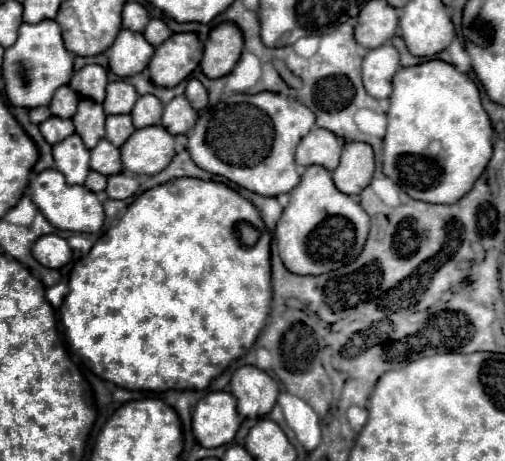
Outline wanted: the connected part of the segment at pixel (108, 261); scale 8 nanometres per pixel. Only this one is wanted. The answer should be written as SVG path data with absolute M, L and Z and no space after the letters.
M176 178L154 186L140 194L120 218L120 222L108 228L100 240L92 246L92 250L83 258L75 262L69 280L70 292L60 310L60 322L64 326L64 336L70 344L72 354L80 356L84 364L100 378L110 380L128 390L152 390L152 392L166 392L166 390L204 390L208 384L220 376L232 360L246 354L258 332L264 328L266 316L270 312L272 300L272 284L270 284L270 232L266 230L260 212L256 206L242 198L236 190L228 188L222 182L214 180L198 180L198 178Z

